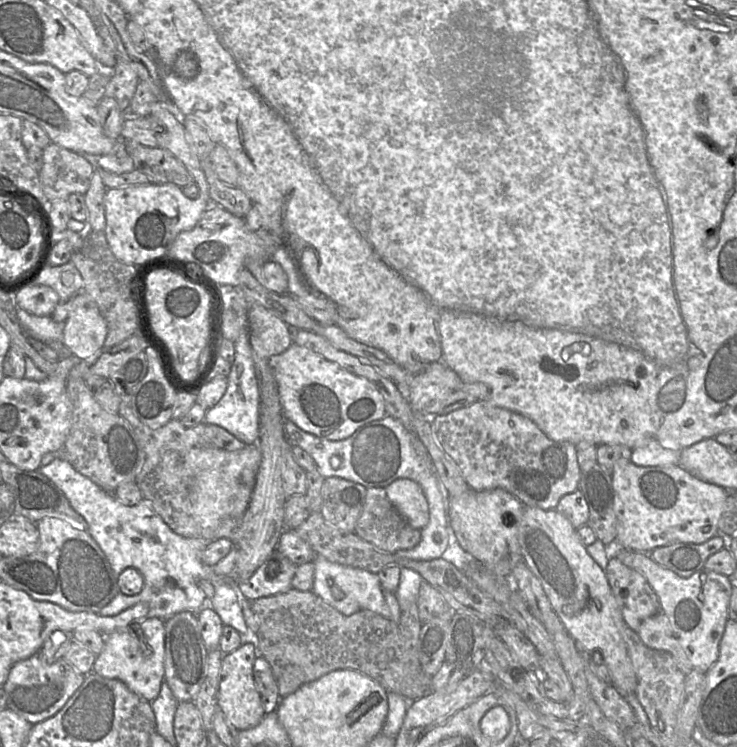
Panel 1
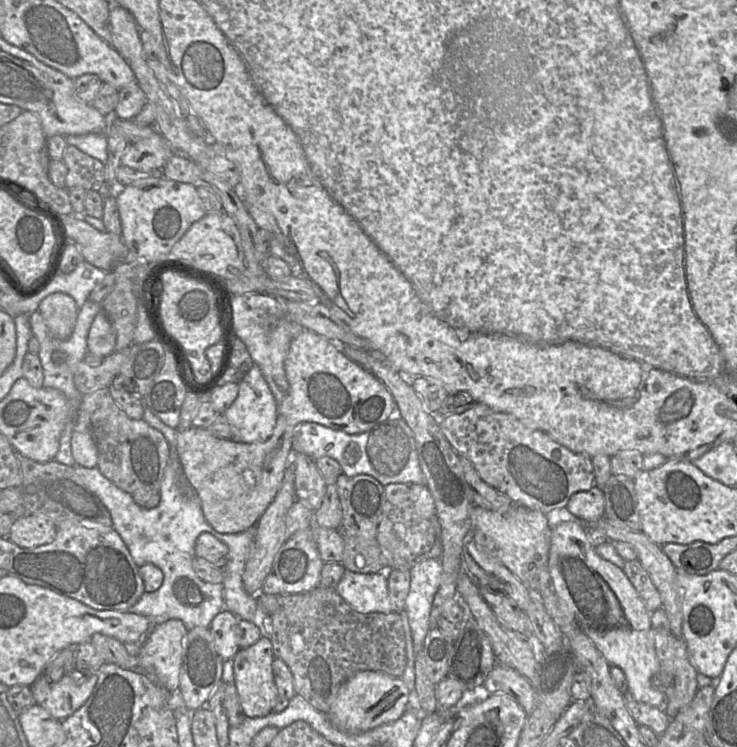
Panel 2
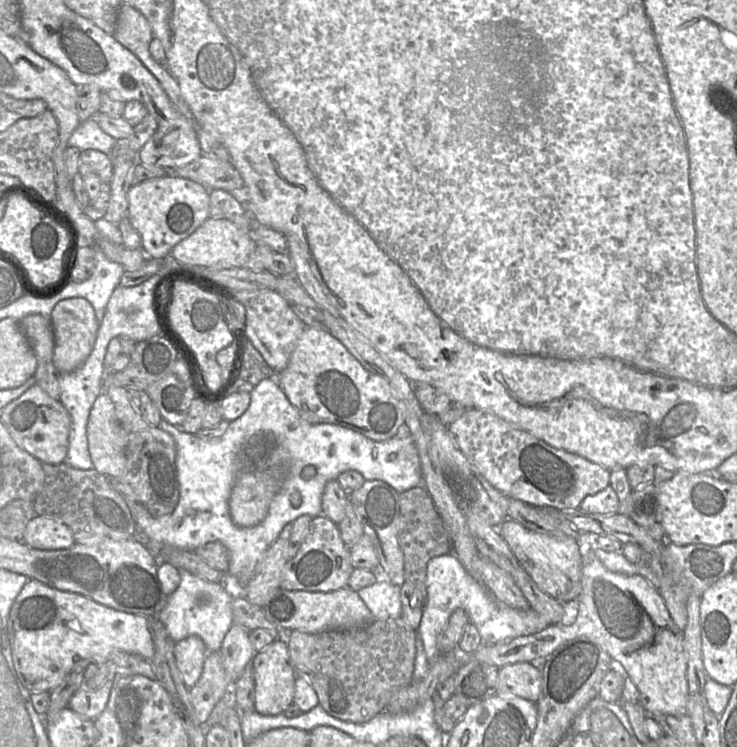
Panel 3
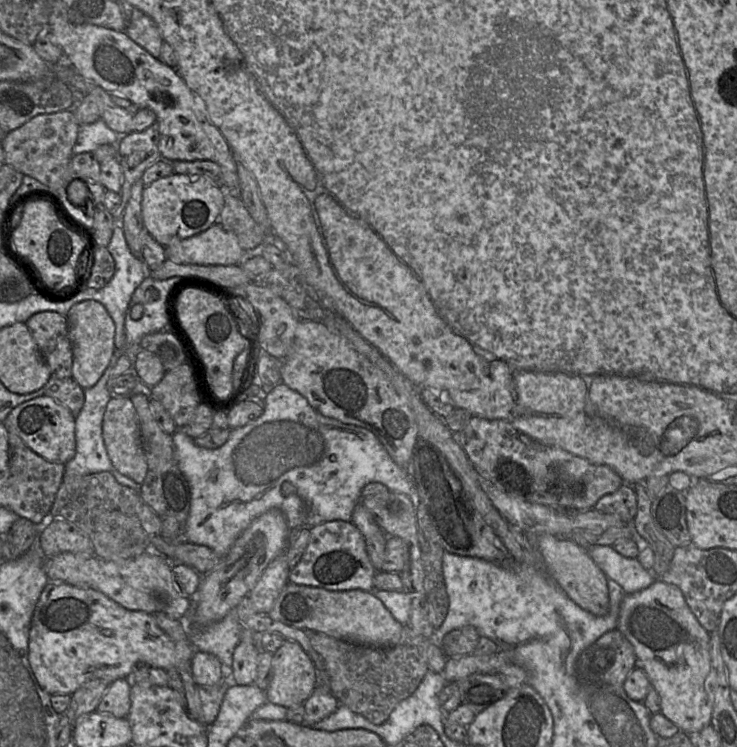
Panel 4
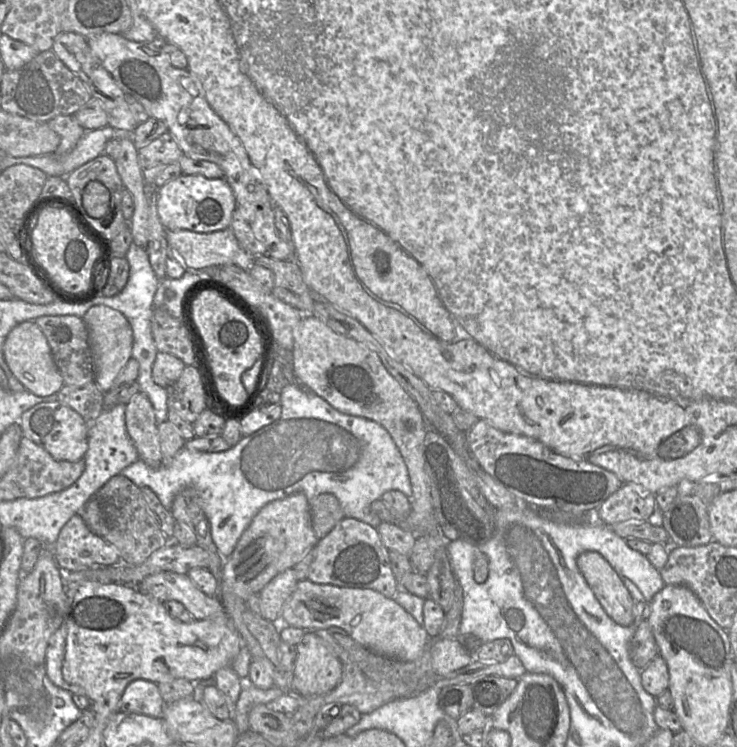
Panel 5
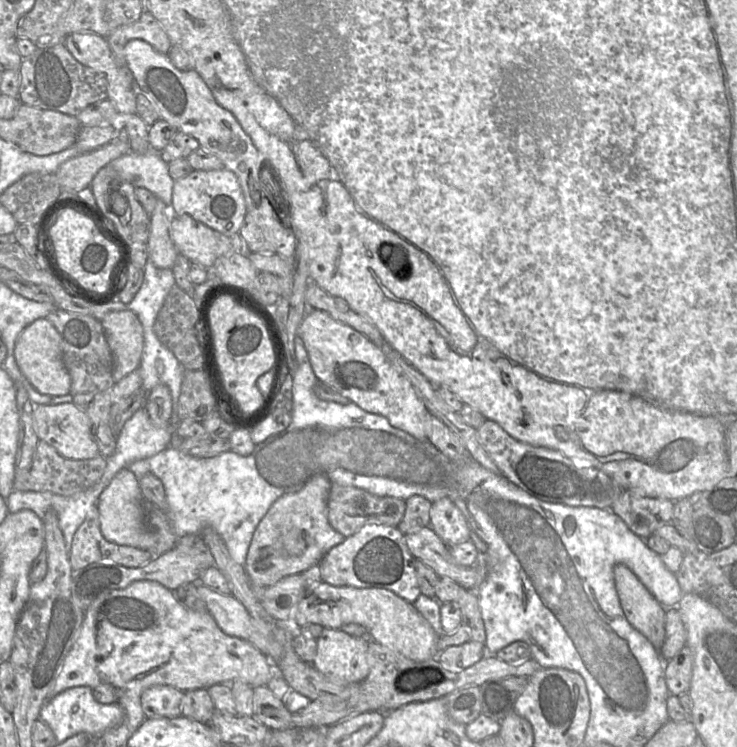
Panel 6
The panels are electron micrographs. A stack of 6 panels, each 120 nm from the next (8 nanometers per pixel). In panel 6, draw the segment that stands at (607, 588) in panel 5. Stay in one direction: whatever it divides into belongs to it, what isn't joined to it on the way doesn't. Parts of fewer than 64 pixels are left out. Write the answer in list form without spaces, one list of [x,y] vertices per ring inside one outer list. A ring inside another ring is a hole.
[[[625,565],[614,567],[614,581],[626,619],[660,651],[665,640],[666,608]]]

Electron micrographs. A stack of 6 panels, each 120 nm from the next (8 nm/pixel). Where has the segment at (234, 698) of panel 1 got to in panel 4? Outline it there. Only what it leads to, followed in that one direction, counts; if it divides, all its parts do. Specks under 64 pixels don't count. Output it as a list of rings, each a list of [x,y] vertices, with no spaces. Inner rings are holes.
[[[293,640],[285,641],[273,653],[271,678],[265,689],[267,703],[291,709],[303,704],[310,697],[316,686],[318,686],[317,670],[309,654],[299,643]]]

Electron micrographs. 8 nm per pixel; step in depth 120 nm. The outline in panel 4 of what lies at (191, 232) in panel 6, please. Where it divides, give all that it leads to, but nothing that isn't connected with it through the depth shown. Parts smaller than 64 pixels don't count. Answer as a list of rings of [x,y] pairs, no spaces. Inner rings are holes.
[[[217,222],[197,235],[171,242],[165,253],[178,264],[235,265],[241,264],[245,249],[234,232]]]

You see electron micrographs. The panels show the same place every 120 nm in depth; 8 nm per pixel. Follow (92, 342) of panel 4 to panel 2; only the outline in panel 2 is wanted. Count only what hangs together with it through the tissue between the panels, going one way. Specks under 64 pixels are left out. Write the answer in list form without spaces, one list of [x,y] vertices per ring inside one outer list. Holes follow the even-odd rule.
[[[52,293],[39,304],[38,310],[52,336],[64,340],[75,327],[79,306],[75,300],[64,293]]]

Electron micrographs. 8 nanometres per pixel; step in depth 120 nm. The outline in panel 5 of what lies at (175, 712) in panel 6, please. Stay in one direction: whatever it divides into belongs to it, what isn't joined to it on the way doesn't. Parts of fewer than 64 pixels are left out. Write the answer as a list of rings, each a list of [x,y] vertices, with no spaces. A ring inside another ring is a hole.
[[[134,680],[123,692],[119,712],[161,718],[165,704],[156,683]]]

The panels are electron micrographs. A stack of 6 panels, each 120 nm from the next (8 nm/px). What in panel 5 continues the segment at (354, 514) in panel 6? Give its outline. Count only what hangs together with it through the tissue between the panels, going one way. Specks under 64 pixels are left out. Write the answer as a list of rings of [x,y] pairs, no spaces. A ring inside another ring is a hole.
[[[331,493],[315,496],[310,502],[312,527],[319,539],[326,536],[343,518],[346,518],[338,498]]]

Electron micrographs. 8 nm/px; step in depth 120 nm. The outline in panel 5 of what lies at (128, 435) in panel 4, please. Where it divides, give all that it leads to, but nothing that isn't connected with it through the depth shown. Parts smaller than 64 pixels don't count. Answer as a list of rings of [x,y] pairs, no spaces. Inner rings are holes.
[[[137,393],[125,405],[127,433],[139,456],[150,467],[161,466],[161,449],[153,406],[144,393]]]

